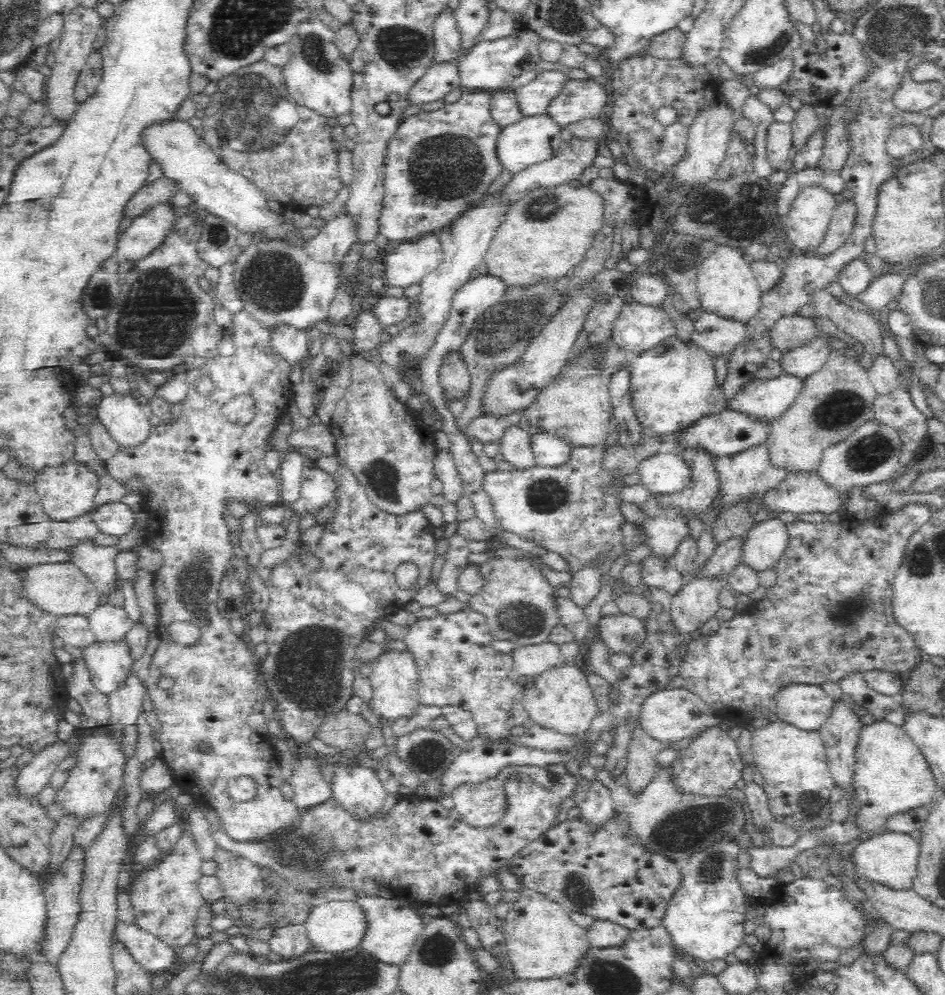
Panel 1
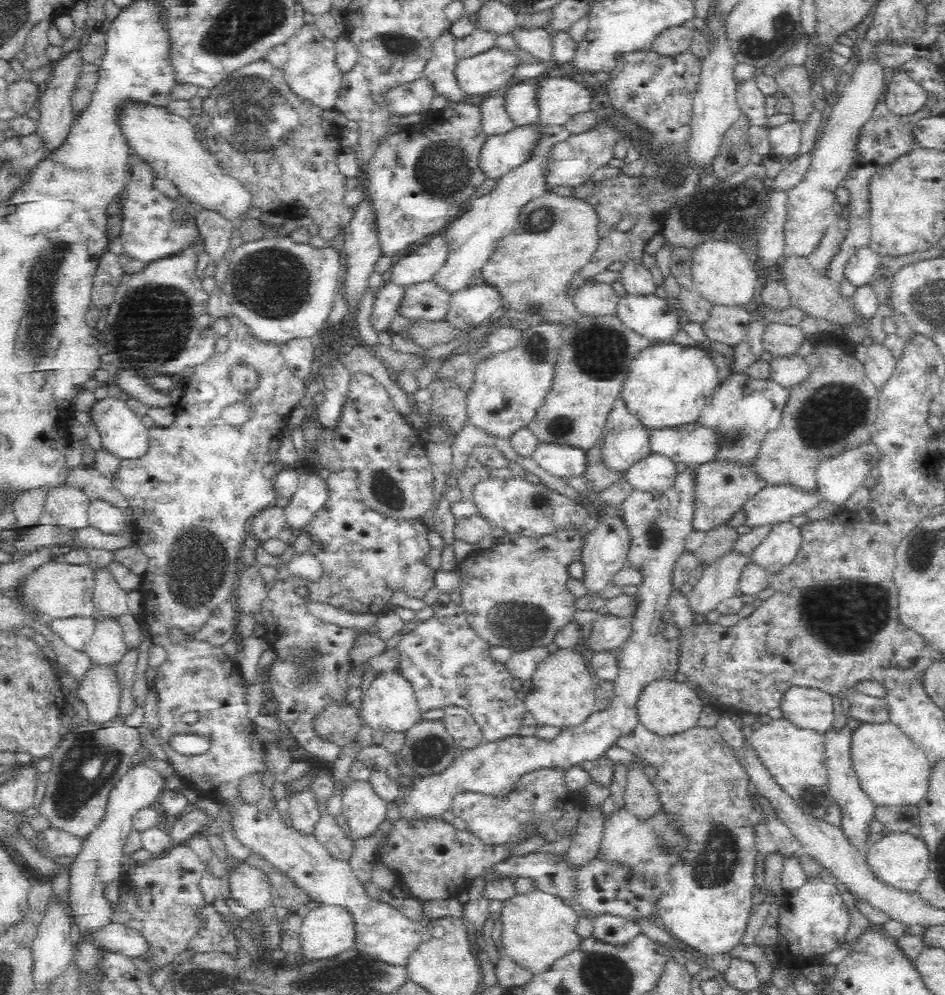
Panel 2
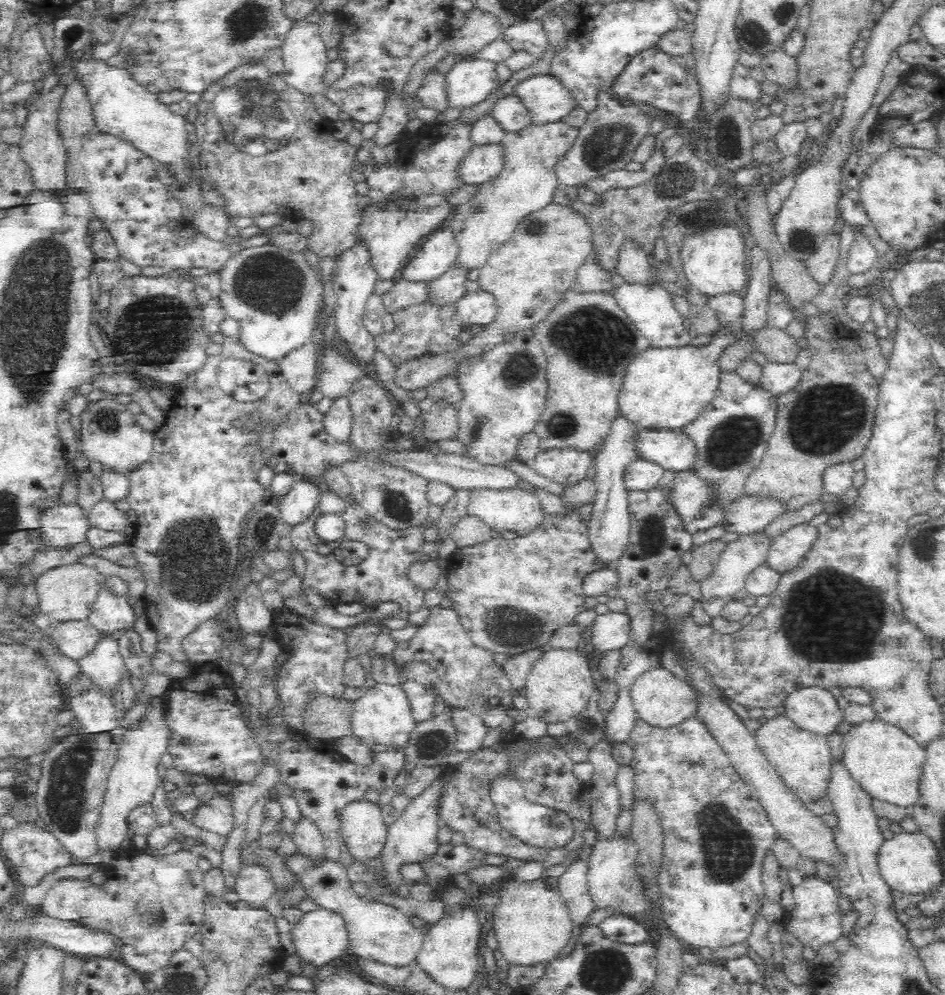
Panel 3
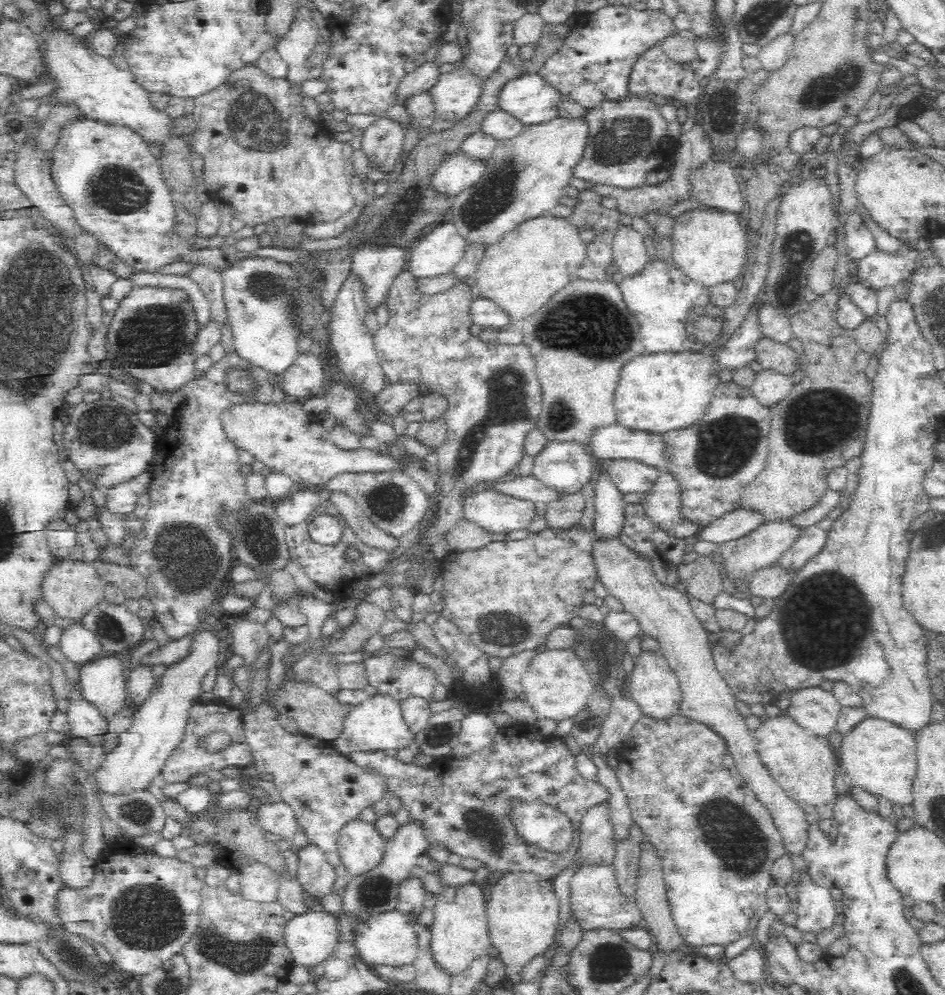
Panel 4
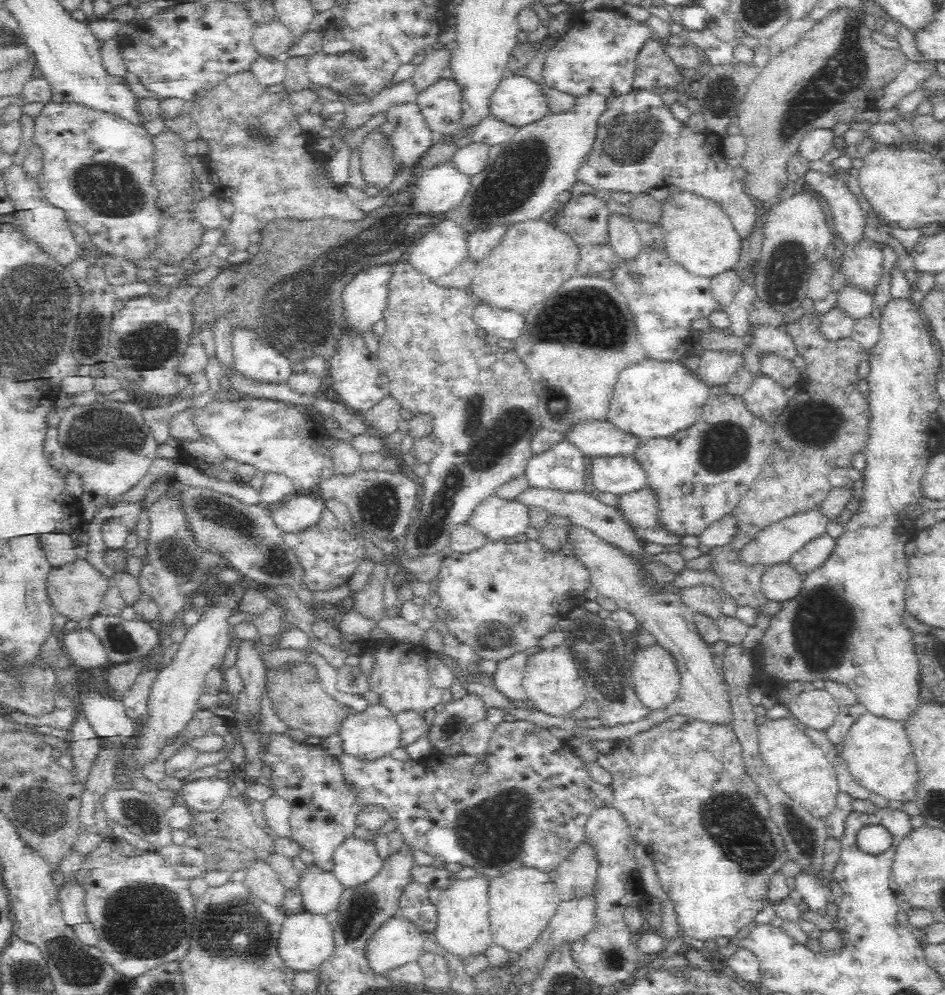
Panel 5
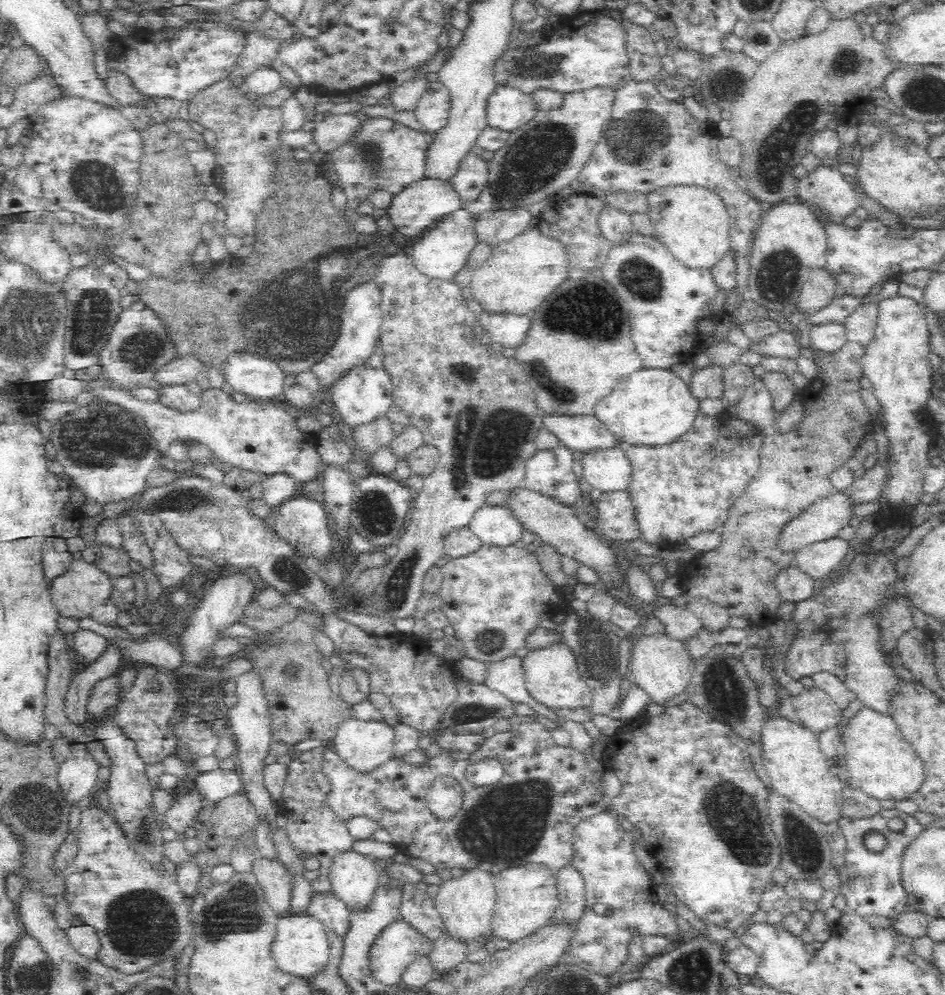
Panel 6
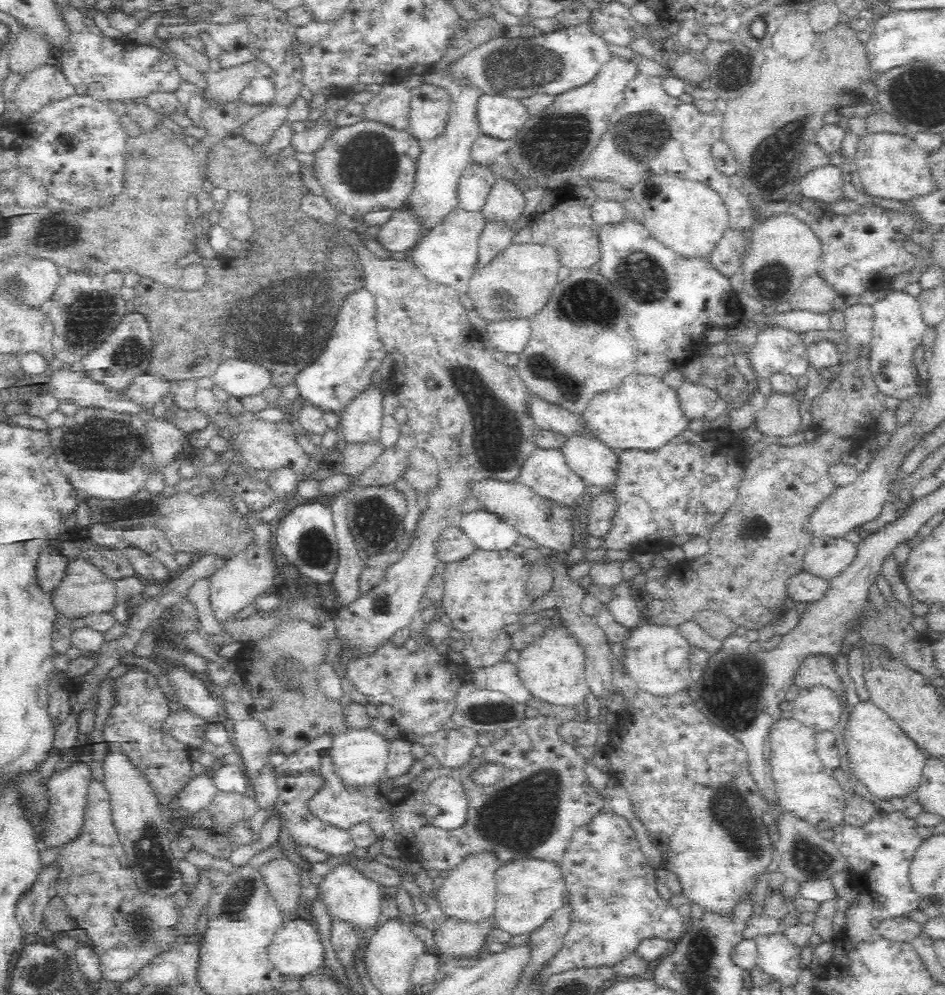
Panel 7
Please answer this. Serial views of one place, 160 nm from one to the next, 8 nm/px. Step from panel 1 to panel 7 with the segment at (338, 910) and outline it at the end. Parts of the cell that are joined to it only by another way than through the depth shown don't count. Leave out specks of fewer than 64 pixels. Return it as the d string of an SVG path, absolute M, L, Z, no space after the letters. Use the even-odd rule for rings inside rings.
M286 920L267 946L272 966L281 975L300 978L324 965L317 929L305 920Z

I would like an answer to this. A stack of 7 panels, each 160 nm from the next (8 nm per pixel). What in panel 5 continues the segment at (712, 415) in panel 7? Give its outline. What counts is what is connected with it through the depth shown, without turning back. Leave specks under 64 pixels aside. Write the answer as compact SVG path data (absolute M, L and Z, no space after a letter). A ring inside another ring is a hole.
M706 351L700 354L700 365L695 375L708 389L724 386L743 363L741 356Z

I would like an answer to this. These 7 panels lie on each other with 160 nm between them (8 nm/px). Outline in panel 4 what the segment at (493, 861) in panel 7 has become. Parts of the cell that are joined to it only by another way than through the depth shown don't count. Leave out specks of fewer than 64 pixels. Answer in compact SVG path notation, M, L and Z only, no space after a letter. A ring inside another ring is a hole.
M466 882L460 886L444 887L436 896L434 922L431 929L431 951L438 964L452 975L464 970L472 960L487 954L492 946L487 924L487 901L479 884Z

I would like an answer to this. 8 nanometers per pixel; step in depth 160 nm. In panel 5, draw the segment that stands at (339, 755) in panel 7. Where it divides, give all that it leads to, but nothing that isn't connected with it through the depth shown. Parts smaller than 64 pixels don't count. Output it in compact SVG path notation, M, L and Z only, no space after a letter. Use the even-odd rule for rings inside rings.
M369 705L362 712L352 713L340 723L339 735L342 738L343 752L365 763L383 759L392 754L392 750L400 747L400 727L394 720L395 715L389 708L378 705Z

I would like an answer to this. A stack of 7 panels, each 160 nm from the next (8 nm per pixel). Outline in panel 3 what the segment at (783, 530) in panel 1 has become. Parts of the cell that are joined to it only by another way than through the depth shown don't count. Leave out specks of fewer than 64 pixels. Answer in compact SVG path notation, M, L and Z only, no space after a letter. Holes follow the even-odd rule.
M809 523L796 525L774 541L766 564L784 574L793 570L810 552L819 537L819 527Z

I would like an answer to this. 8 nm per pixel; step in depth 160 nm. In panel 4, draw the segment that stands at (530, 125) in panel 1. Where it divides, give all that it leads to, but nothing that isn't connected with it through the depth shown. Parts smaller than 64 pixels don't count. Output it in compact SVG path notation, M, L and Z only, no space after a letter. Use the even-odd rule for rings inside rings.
M462 152L450 155L430 176L430 185L438 196L452 200L480 180L485 163L466 158Z

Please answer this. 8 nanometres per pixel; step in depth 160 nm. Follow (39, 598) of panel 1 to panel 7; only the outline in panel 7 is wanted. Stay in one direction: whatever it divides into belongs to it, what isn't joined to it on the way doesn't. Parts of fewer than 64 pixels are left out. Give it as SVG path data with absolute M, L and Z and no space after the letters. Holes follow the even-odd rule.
M77 557L74 561L68 562L64 579L51 594L51 602L57 613L71 619L110 613L111 608L118 602L117 588L115 581L102 574L102 571L95 564Z

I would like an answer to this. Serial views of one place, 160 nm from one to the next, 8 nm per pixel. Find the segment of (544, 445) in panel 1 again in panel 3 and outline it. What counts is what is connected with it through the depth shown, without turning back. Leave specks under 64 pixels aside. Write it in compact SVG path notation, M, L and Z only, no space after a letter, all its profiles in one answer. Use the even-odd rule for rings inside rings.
M552 448L541 450L531 465L536 474L566 488L586 479L594 455L595 452L576 448Z

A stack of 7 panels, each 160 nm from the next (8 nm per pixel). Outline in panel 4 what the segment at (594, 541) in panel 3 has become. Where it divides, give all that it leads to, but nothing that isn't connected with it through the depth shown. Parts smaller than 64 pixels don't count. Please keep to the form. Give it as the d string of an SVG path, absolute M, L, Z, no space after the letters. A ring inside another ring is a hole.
M599 477L595 484L595 524L594 533L597 536L619 534L622 528L622 508L625 505L623 494L604 479Z

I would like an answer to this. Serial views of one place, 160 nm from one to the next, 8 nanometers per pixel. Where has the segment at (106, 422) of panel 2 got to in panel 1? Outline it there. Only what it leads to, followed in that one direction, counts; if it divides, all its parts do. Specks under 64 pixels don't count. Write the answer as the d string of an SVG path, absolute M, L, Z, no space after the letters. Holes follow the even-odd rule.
M131 393L103 396L95 411L96 420L120 450L140 448L150 437L148 411Z

